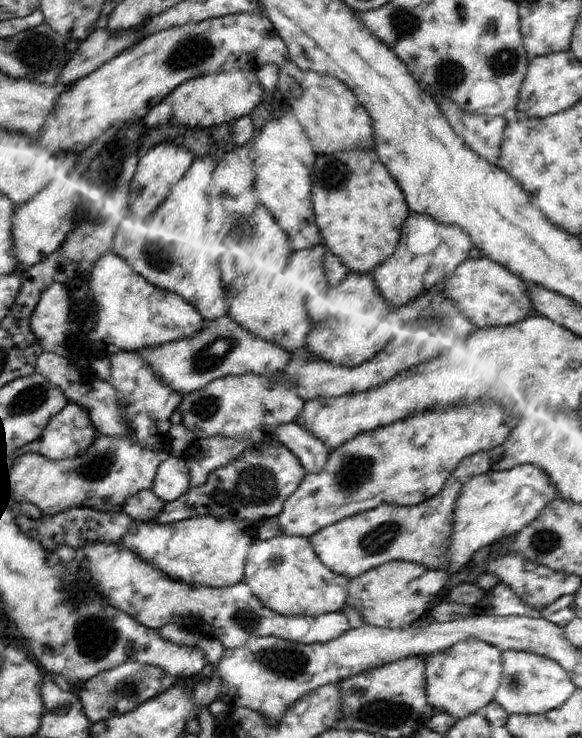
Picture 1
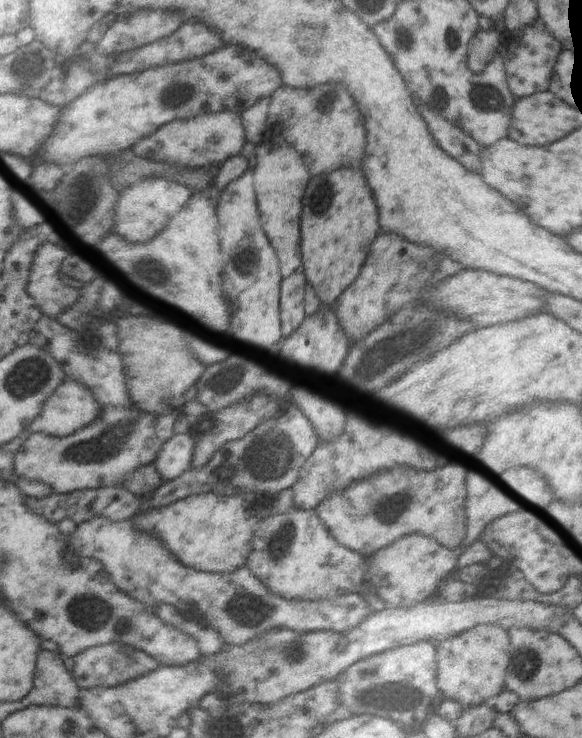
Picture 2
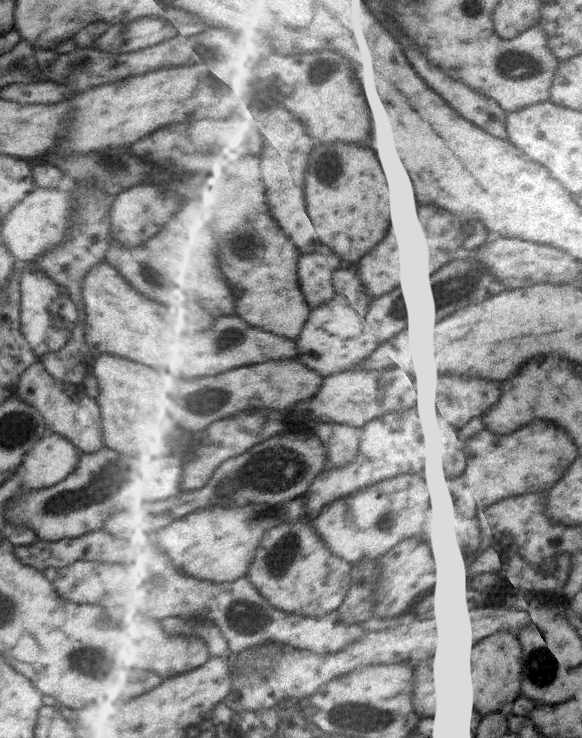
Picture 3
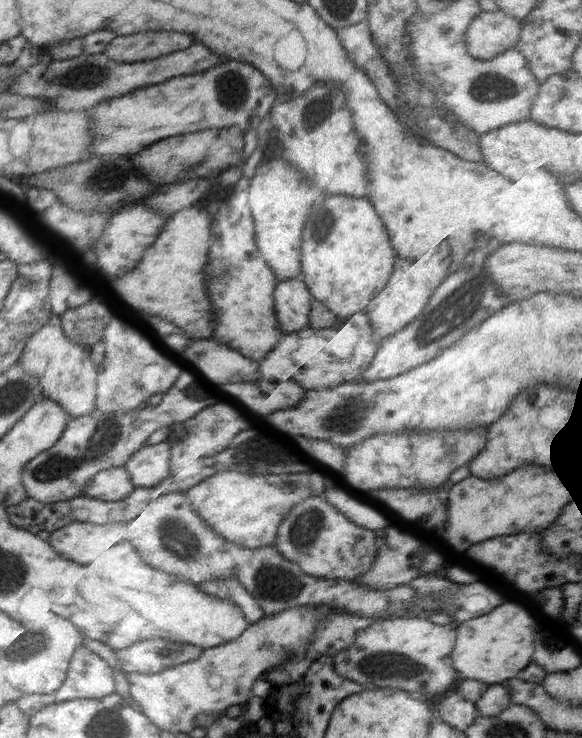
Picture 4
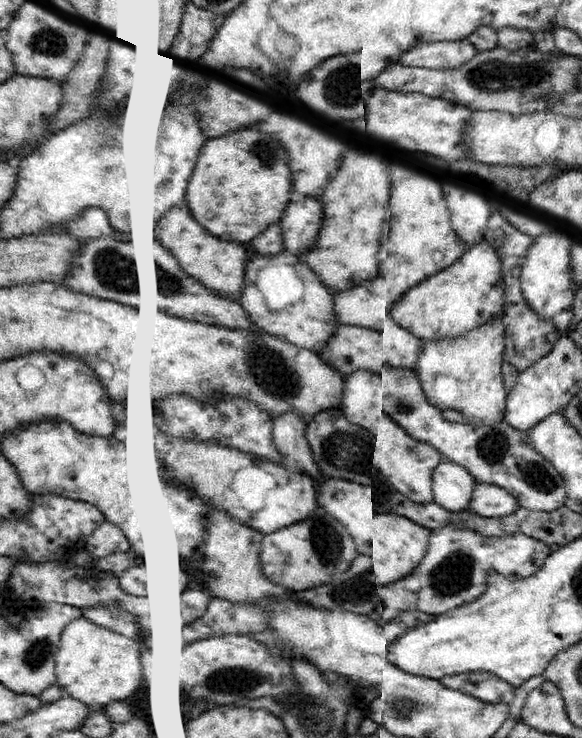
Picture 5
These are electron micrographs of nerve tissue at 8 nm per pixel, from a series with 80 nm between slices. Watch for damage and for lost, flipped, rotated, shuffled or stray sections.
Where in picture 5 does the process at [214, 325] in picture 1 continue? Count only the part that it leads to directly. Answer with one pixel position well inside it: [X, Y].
[376, 304]

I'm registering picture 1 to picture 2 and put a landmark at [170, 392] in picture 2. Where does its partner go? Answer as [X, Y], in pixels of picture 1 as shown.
[153, 417]

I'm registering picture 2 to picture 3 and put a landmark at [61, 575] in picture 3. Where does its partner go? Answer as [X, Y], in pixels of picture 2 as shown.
[74, 526]

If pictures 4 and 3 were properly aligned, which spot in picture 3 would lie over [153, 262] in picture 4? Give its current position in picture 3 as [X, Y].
[171, 252]

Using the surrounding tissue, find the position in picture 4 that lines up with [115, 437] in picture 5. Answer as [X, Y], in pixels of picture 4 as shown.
[464, 478]

